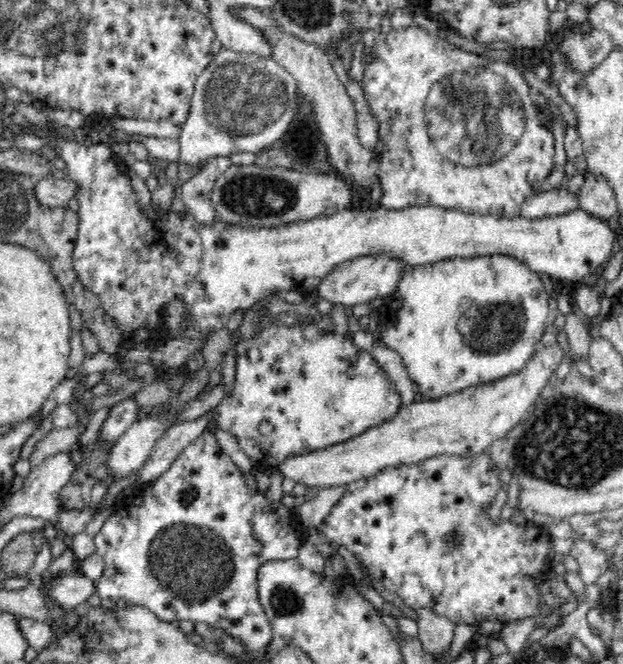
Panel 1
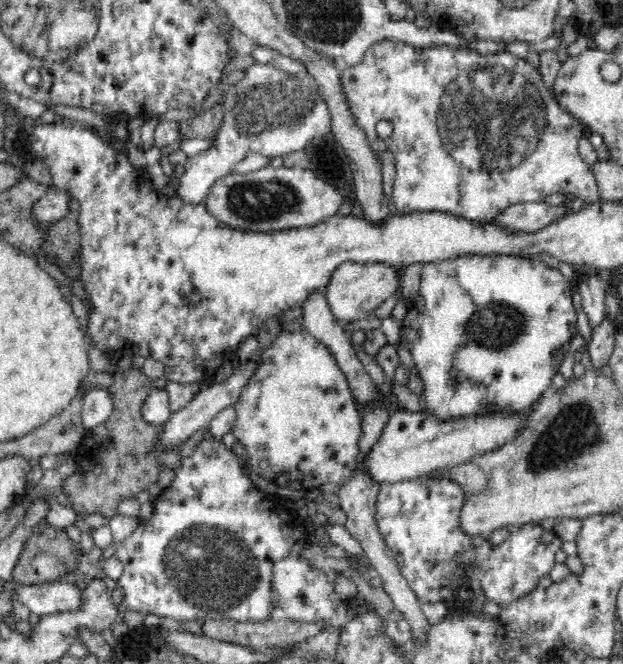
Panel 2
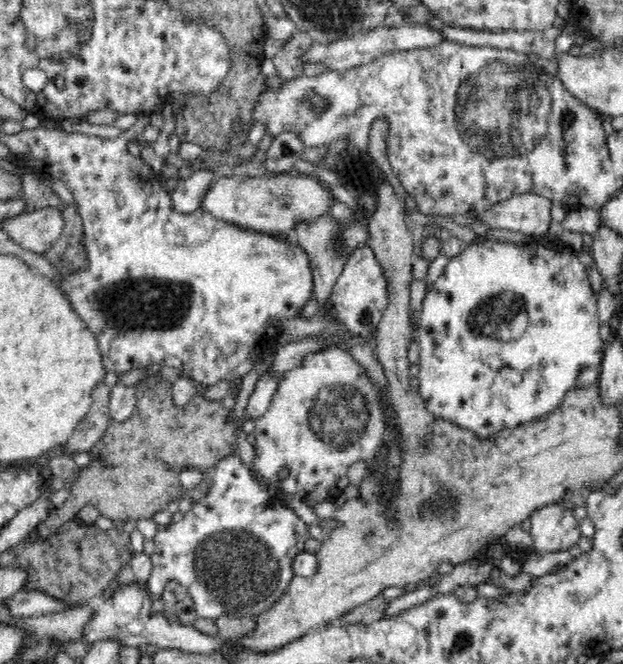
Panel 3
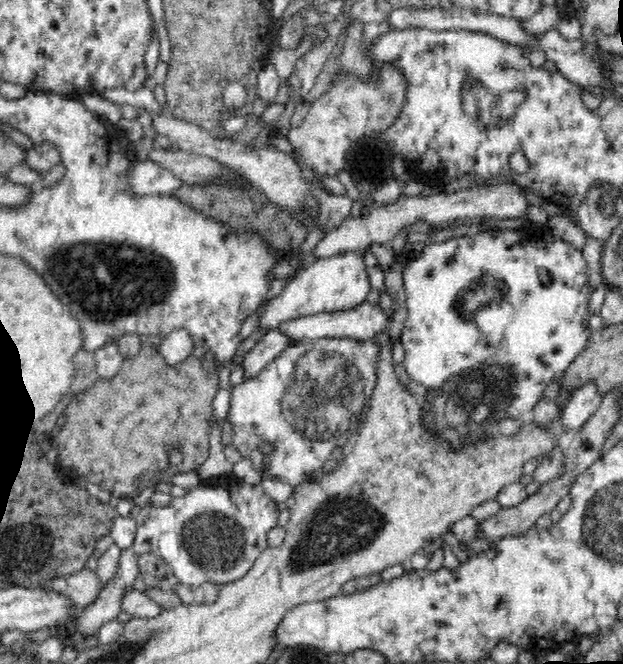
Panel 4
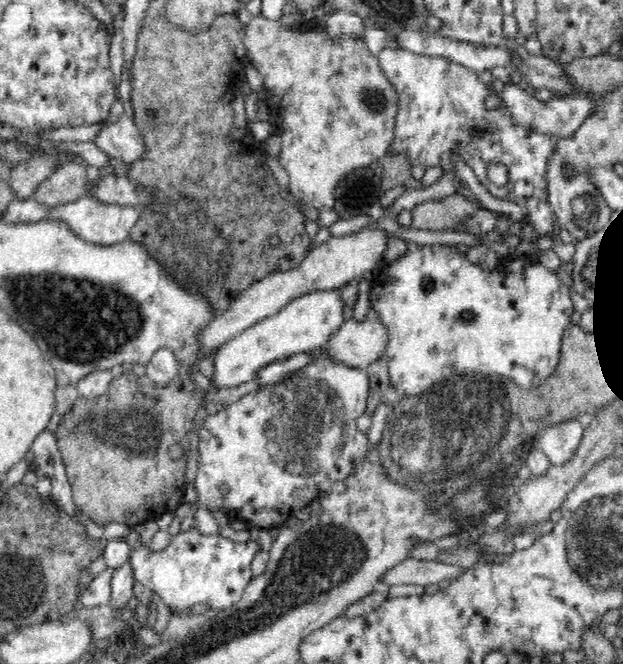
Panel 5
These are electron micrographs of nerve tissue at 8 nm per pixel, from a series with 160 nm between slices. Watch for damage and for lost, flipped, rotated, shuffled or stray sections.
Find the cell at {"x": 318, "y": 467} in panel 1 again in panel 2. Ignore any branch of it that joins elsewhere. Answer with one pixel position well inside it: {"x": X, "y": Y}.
{"x": 414, "y": 445}

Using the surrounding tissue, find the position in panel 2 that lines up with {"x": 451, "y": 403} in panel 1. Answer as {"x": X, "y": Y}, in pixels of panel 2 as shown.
{"x": 472, "y": 407}

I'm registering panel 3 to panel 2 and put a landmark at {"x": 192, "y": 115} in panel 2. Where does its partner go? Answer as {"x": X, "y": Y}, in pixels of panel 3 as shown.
{"x": 204, "y": 120}

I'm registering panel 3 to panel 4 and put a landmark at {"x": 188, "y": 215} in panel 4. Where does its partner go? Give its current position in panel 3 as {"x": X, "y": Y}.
{"x": 198, "y": 238}

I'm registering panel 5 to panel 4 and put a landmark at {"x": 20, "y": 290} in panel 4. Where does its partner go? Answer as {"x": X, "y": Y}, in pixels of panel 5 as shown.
{"x": 0, "y": 331}

